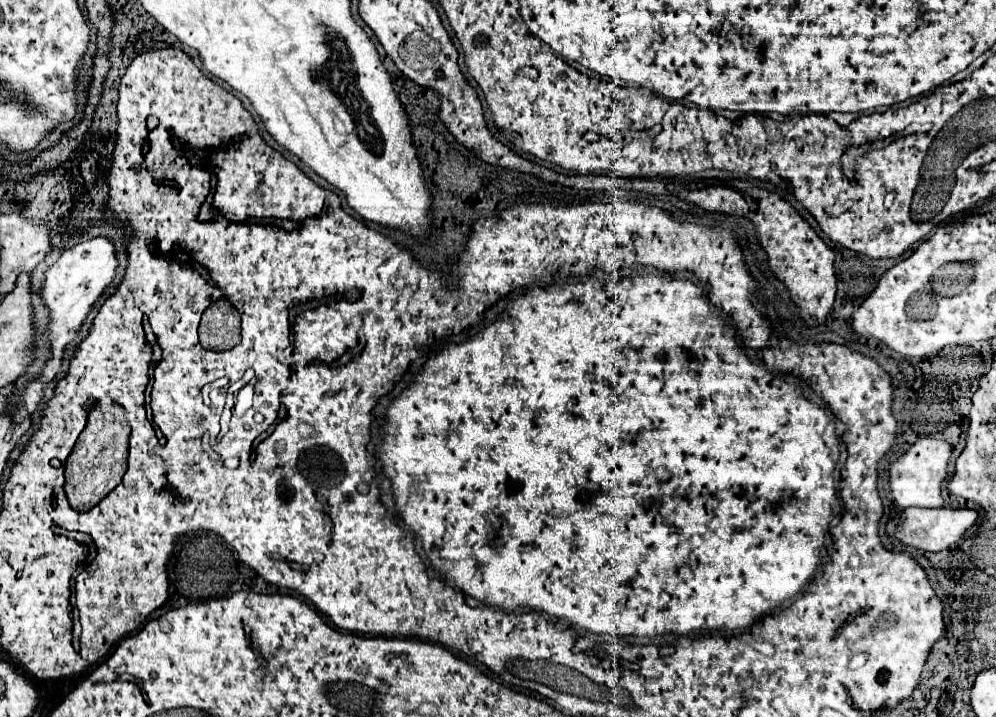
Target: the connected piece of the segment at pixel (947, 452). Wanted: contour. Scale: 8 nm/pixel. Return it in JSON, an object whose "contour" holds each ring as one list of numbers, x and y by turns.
{"contour":[[923,437,917,439,897,461,889,465,889,487,895,503,901,509,907,507,943,507,943,497,941,497,941,483,945,481,947,475,947,461,951,457,951,445,933,439,933,437]]}

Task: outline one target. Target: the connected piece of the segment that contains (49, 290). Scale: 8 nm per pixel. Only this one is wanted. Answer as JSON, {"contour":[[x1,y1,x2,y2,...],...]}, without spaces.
{"contour":[[95,237,85,243,77,243,75,247,63,251,63,255,47,269,43,287,39,289,39,295,45,303,45,307,51,311,49,315,49,343,51,343,51,357,47,359,47,365,43,371,57,371,61,365,63,349,65,345,79,333,87,313,91,311,91,305,105,293,105,289,111,285,117,271,117,259,113,257,113,245,105,237]]}

